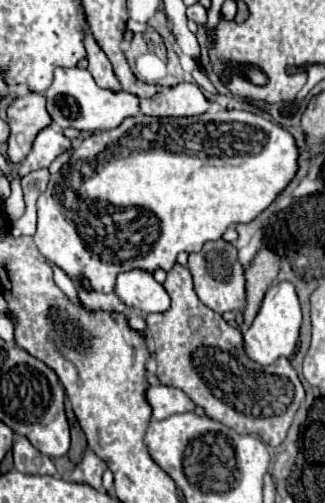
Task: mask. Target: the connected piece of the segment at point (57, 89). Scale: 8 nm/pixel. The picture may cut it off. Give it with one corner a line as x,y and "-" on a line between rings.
72,67
72,69
56,69
54,81
46,91
48,113
54,123
62,129
74,127
78,131
104,131
118,127
126,117
134,117
140,113
140,99
128,91
108,91
96,85
94,77
88,69

